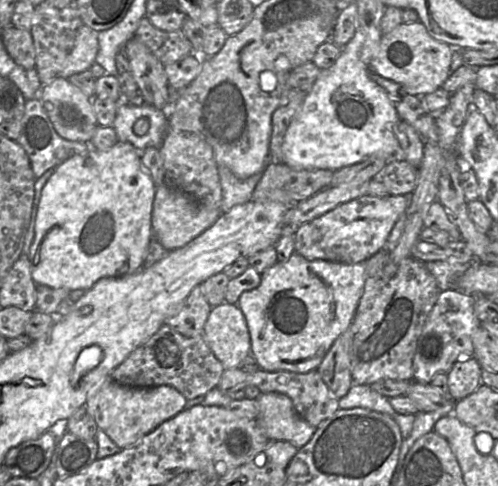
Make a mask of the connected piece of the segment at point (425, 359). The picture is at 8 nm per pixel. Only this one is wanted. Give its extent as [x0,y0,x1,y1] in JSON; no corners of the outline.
[413,288,480,384]

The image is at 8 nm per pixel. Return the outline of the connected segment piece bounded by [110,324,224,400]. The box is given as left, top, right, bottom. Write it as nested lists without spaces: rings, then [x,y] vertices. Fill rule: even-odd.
[[[164,324],[145,343],[134,349],[110,374],[117,383],[133,387],[174,387],[186,400],[204,396],[215,388],[224,372],[203,334],[186,337]]]

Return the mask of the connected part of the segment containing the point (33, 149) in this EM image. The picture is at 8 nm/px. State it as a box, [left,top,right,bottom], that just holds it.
[16,97,89,178]

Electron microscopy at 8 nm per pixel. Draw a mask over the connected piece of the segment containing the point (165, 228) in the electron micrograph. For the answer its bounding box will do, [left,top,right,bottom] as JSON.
[152,183,222,250]

